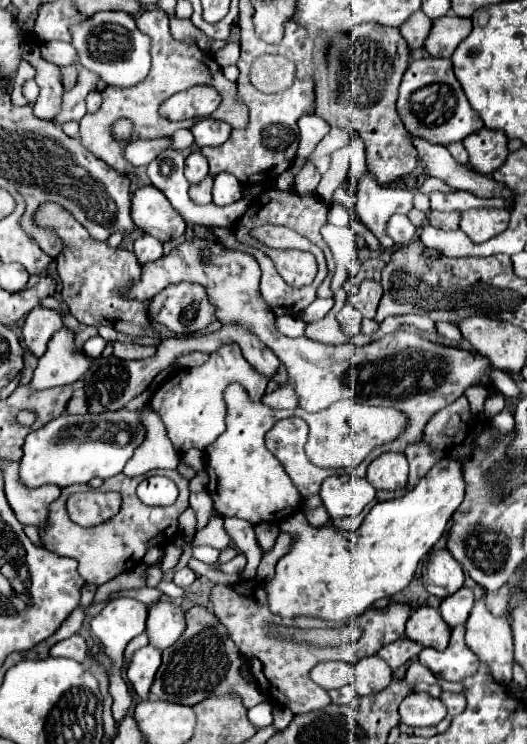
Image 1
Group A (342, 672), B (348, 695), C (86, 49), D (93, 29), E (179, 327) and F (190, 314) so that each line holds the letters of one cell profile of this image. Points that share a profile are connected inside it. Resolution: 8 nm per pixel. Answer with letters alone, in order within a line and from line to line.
A
B
C D
E F

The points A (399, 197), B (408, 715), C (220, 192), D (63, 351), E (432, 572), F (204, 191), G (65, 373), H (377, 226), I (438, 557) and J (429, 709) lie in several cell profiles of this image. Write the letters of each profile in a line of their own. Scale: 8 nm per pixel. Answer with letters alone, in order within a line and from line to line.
A H
B J
C
D G
E I
F

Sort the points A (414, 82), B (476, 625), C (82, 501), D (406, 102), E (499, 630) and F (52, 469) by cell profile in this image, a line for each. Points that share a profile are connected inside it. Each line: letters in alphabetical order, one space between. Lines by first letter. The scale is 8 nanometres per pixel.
A D
B E
C
F

